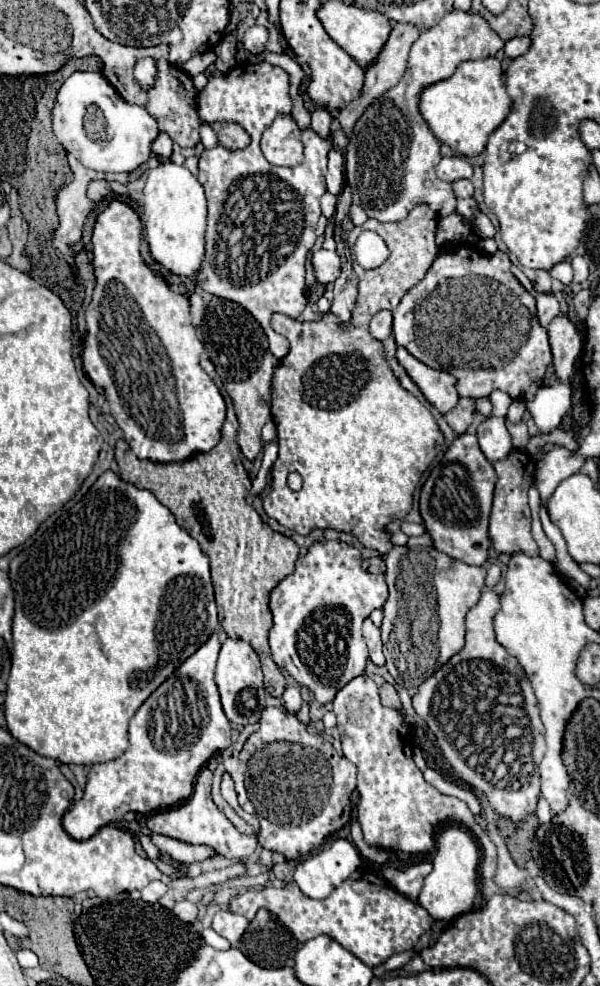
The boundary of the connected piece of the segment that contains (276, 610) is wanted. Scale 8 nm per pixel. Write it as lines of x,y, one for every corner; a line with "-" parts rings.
321,542
309,548
307,556
297,560
295,572
279,582
279,586
271,592
271,614
273,628
269,632
271,656
277,666
285,666
285,670
303,686
307,686
319,704
327,704
335,698
335,694
351,682
355,676
363,674
365,662
369,658
367,646
361,636
361,624
375,608
381,608
387,602
387,582
383,574
367,574
361,568
361,552
343,542

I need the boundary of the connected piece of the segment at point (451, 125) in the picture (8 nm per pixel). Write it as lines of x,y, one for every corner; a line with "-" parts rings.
495,56
461,62
451,78
425,86
419,96
419,112
435,136
467,158
473,158
485,150
489,134
503,124
509,110
511,98
505,90
501,62

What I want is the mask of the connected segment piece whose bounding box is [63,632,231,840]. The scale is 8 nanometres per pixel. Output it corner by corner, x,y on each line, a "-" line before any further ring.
211,634
211,638
187,658
175,674
171,674
135,712
129,722
129,748
125,754
111,762
93,764
87,776
85,794
79,802
75,802
69,812
63,816
63,828
75,840
91,838
99,828
119,822
127,812
149,814
153,810
165,810
181,800
187,800
193,794
193,782
201,766
217,752
227,750
231,746
231,724
223,714
219,690
215,684
215,666
221,650
219,634

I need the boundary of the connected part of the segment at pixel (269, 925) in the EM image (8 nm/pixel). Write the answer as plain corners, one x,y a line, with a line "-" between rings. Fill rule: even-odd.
261,908
239,940
239,950
257,966
285,968
293,966
297,942
277,918

